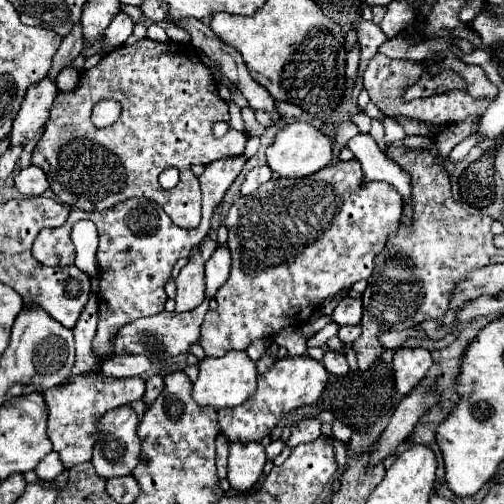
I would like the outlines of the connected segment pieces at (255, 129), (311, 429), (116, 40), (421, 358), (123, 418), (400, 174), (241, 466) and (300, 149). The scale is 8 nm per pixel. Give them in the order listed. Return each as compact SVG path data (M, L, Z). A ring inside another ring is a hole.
M243 107L243 109L241 109L241 115L243 115L243 121L245 121L245 131L247 131L249 135L261 137L261 135L263 135L263 125L255 121L253 109L251 109L251 107Z
M303 419L291 429L291 437L287 439L287 447L297 447L299 443L313 441L321 435L321 423L317 419Z
M119 11L109 23L109 27L105 29L105 35L103 35L105 51L113 51L117 45L125 43L127 37L133 33L133 27L135 27L133 19L125 11Z
M397 349L393 355L393 371L397 391L407 395L417 383L427 377L433 357L427 349Z
M123 405L117 407L109 413L105 413L105 417L97 423L99 425L99 443L93 449L93 459L91 463L95 465L97 475L111 479L111 477L123 477L123 475L131 475L131 471L135 469L135 465L139 463L139 455L141 455L141 443L137 437L137 415L131 409L131 405Z
M357 133L353 139L349 139L347 147L353 151L353 155L357 157L357 161L361 163L363 171L365 171L365 179L369 181L385 181L391 183L399 195L403 197L403 217L401 223L409 223L409 219L413 219L413 207L411 207L411 179L409 175L405 175L405 171L401 171L401 167L397 167L397 163L393 163L385 151L379 149L379 145L375 143L375 139L371 135L365 133Z
M259 441L231 443L229 447L229 483L237 491L249 491L261 477L267 461L265 447Z
M299 121L279 129L273 145L267 147L267 165L277 177L287 177L287 179L307 177L311 173L317 173L323 167L331 165L331 159L333 159L333 145L329 137L323 135L317 127Z

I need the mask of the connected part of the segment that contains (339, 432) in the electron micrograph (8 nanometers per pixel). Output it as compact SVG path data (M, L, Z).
M333 421L333 437L343 441L343 443L349 443L351 439L351 429L347 425L343 425L341 421Z

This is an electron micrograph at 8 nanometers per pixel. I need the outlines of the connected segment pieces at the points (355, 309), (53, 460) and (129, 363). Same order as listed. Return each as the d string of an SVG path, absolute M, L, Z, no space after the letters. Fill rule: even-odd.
M345 297L333 311L333 321L339 325L359 325L361 321L361 299Z
M55 451L45 455L45 459L35 469L39 479L55 479L61 471L63 471L63 463L61 463L61 459L59 459L59 455Z
M127 355L127 357L115 357L115 359L107 359L103 361L103 365L97 371L103 371L113 377L133 377L133 375L141 375L147 369L151 369L153 363L151 359L145 359L141 355Z

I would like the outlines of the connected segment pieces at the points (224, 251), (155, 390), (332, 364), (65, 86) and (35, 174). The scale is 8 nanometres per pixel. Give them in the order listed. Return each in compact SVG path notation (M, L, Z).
M219 245L211 259L205 263L205 283L207 283L207 297L213 297L217 289L227 281L231 271L231 255L227 245Z
M153 375L149 381L146 381L146 391L143 395L143 401L149 405L153 399L157 399L157 395L163 391L163 377Z
M327 351L325 357L323 357L323 365L329 373L333 375L345 375L349 371L349 365L347 365L347 359L341 355L341 353L335 353L335 351Z
M67 67L67 69L63 69L61 73L59 73L59 77L57 77L57 91L59 93L69 93L69 91L73 91L75 87L77 87L77 83L79 83L79 73L73 69L73 67Z
M31 165L31 167L21 169L15 175L15 187L23 195L41 195L49 187L49 183L47 183L47 177L45 177L43 169Z

